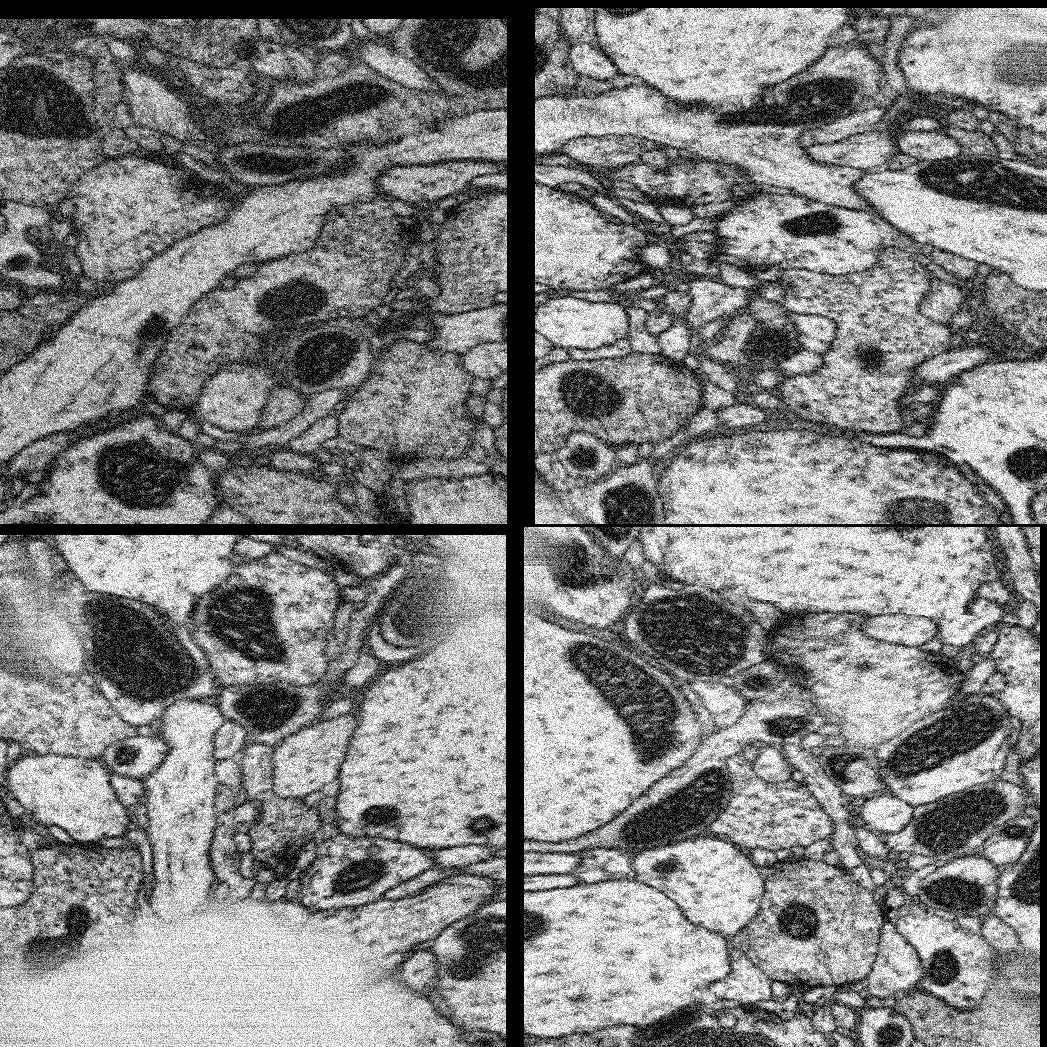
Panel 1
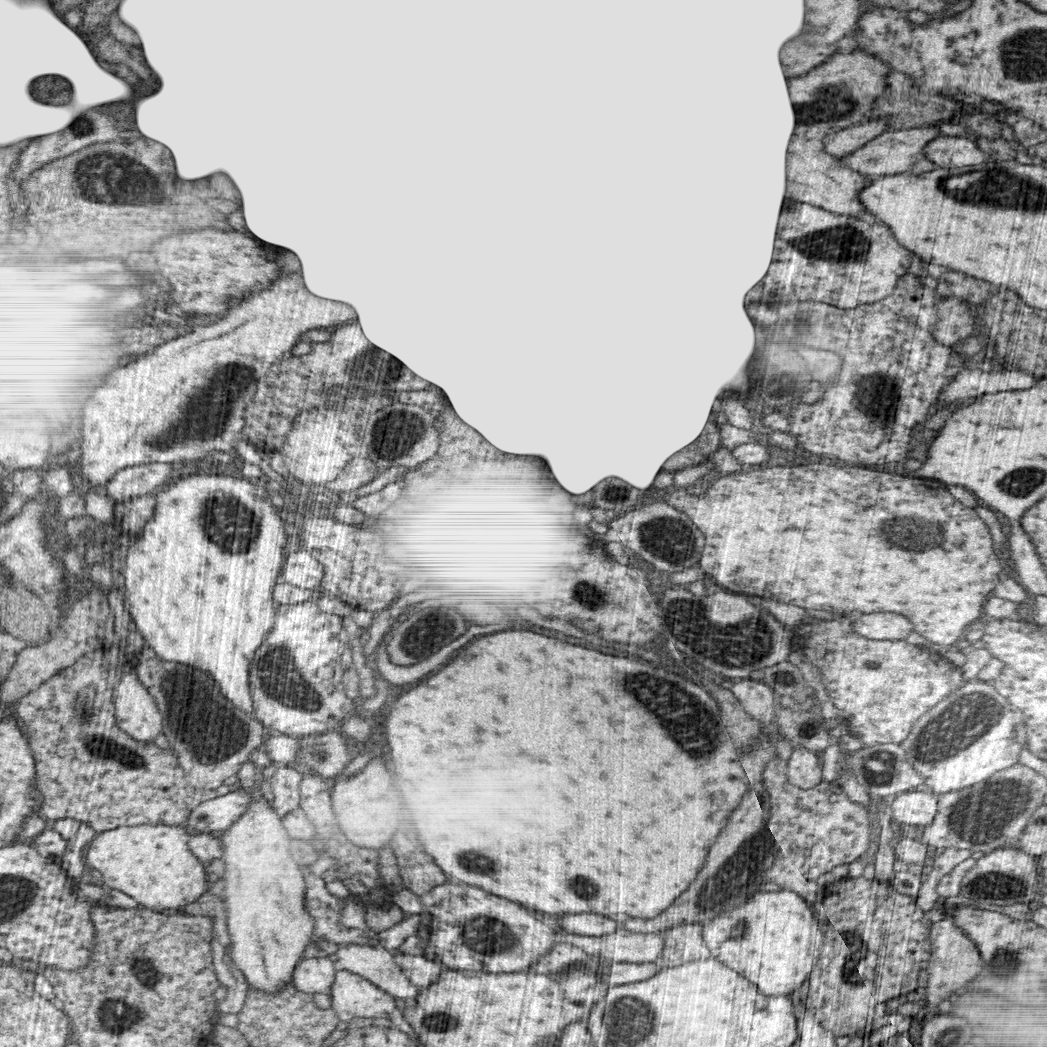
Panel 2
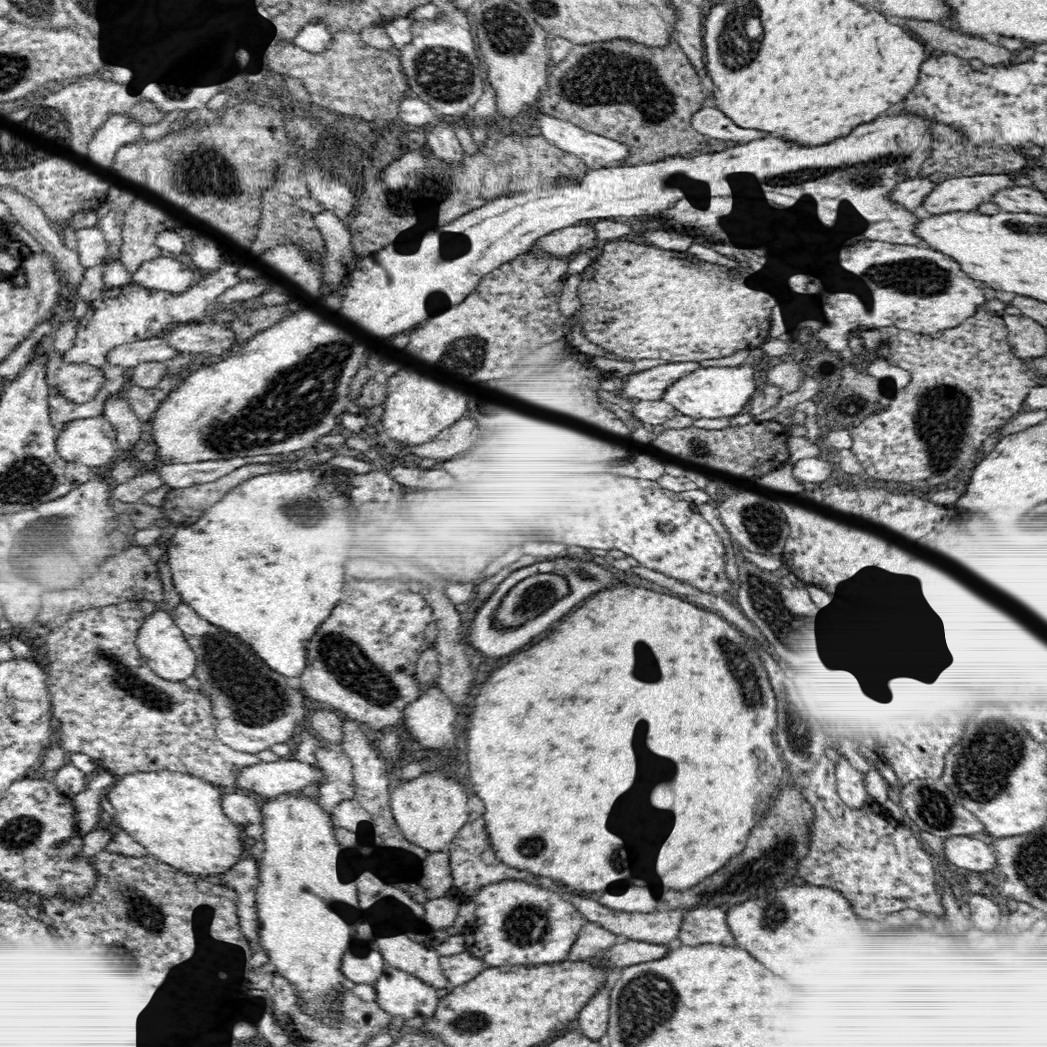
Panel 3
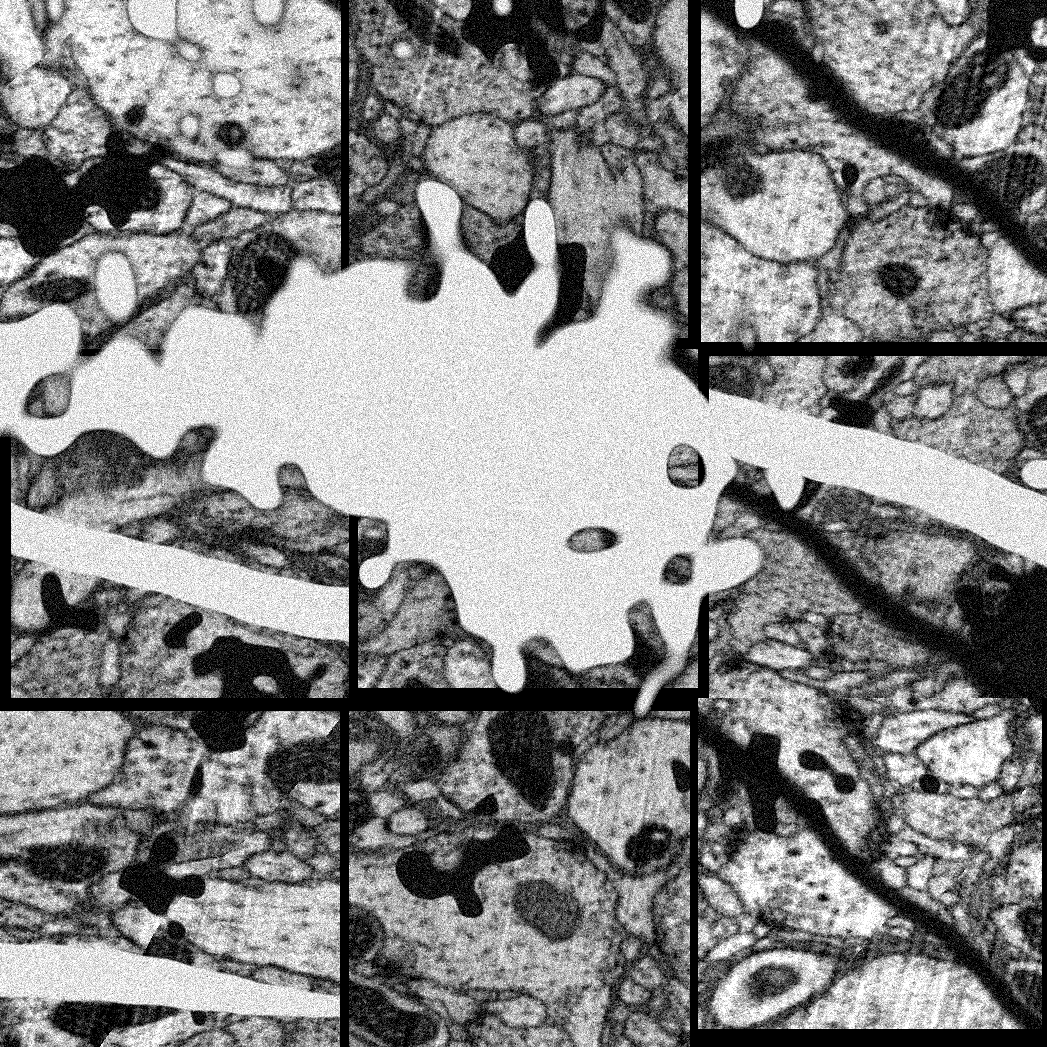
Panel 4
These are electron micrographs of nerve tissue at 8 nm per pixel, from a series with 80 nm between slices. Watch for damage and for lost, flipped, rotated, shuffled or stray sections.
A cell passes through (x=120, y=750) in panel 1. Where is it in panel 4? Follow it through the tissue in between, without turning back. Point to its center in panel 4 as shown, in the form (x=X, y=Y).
(x=574, y=91)

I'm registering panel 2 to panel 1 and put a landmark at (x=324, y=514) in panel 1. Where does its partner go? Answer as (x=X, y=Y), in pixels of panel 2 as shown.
(x=378, y=561)

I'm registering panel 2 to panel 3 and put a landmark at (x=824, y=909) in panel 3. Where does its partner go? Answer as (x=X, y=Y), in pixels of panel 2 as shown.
(x=783, y=905)

